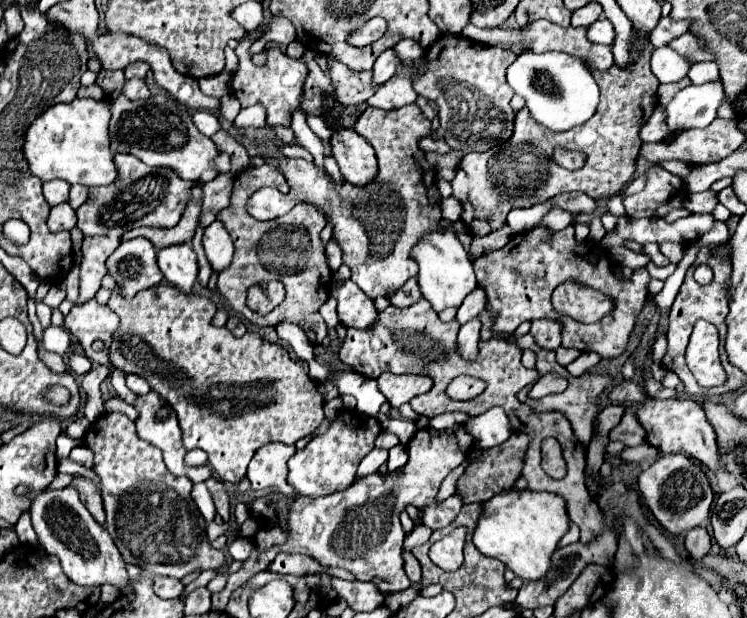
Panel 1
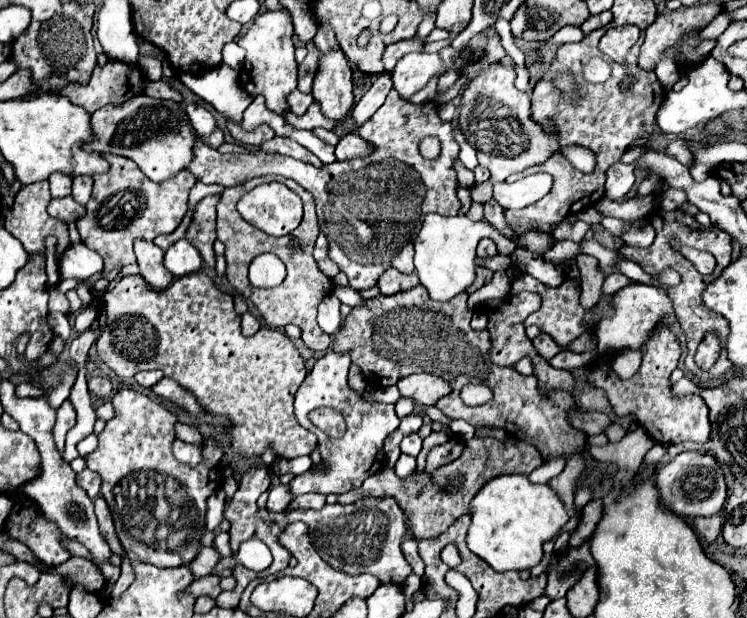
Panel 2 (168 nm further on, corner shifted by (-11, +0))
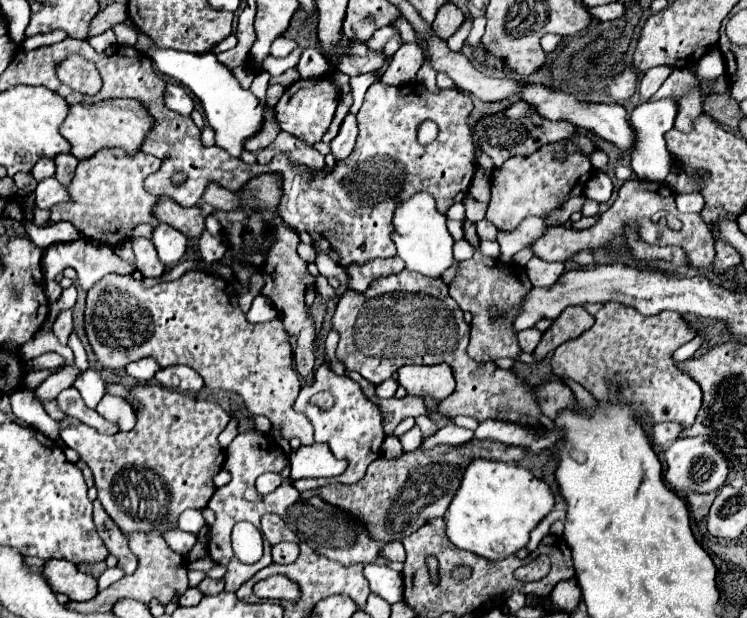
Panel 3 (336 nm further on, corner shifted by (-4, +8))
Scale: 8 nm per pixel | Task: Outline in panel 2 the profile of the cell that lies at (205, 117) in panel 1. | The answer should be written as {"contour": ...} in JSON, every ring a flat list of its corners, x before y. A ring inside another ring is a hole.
{"contour":[[189,104,185,110,187,110,187,116,191,120,191,126,195,128,195,132,201,138,207,138,217,128,217,122,215,122,213,114,207,108,197,106,197,104]]}

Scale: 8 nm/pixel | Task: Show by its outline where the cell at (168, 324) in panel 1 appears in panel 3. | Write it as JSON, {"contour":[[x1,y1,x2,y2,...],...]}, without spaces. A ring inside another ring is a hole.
{"contour":[[188,270,178,280,158,282,156,286,146,288,134,276,108,274,88,290,84,320,86,336,102,366,124,368,132,360,146,356,152,356,158,364,190,366,202,376,206,388,236,392,244,398,252,416,264,414,272,424,282,426,286,440,300,438,302,444,314,444,312,422,294,410,294,400,300,392,300,380,292,366,292,348,284,324,280,320,248,324,244,312,238,306,236,286,232,282,200,270]]}

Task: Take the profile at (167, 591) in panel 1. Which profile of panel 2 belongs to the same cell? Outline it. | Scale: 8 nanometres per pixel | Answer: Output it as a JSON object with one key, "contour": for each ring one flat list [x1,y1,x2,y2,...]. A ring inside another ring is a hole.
{"contour":[[209,574,209,576,203,576,195,582,189,584,189,588,185,588,183,594,191,594,195,598,199,596,211,596,211,598,217,598,221,592,219,588,219,576,217,574]]}

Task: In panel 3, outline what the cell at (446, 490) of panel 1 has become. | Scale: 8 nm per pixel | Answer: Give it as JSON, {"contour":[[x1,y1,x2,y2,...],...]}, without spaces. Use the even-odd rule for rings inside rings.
{"contour":[[388,542,382,546,380,556,386,556,388,562,404,562,406,560,406,552,404,546,400,542]]}

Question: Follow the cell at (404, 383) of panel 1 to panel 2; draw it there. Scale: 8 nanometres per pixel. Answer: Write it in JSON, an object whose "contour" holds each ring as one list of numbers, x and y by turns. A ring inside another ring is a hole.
{"contour":[[435,374,405,376,397,382,397,388,399,388,401,396,411,398,417,404,425,404,425,406,435,404,439,398,443,398,451,392,451,386]]}

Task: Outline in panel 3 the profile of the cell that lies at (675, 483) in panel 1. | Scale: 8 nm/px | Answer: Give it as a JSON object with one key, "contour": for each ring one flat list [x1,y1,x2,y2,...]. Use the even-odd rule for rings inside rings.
{"contour":[[704,436,678,438,664,452,664,458,666,458,666,482,674,492,678,492,682,496,686,492,714,492,714,490,722,488,722,484,728,476,728,466,722,458,722,454]]}

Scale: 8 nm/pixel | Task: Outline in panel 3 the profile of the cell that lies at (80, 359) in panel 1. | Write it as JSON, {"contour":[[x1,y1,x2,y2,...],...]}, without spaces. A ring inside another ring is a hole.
{"contour":[[102,148,90,160,82,160,76,168,76,174,68,186,70,200,64,204,56,204,50,210,52,222,68,220,76,226,82,238,98,240,104,244,116,246,118,242,132,238,132,228,140,222,148,222,152,226,158,220,152,214,156,196,144,190,146,176,154,174,160,168,160,160,152,154,138,152,136,156,128,156,128,152,120,152,120,148]]}

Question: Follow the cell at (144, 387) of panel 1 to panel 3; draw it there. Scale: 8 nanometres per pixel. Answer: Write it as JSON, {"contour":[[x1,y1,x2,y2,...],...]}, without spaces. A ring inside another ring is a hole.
{"contour":[[142,358,142,360,130,362,130,364,126,366,126,372,128,372,130,376,134,376,136,380,140,380,140,382,152,380,158,370,160,370,160,366,156,364,154,358]]}

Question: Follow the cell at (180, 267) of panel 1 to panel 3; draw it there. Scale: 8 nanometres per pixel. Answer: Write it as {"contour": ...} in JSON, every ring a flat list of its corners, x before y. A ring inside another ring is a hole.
{"contour":[[158,224,152,232,152,242,164,264,176,264,186,252,186,236,170,224]]}

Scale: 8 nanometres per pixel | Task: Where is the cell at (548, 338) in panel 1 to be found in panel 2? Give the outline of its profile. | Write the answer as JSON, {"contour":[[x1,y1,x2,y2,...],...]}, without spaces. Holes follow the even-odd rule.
{"contour":[[541,332,535,340,533,340,533,346,537,348,537,352,545,358,545,360,551,360,555,354,561,352,561,348,555,344,555,340,551,336,547,336,545,332]]}

